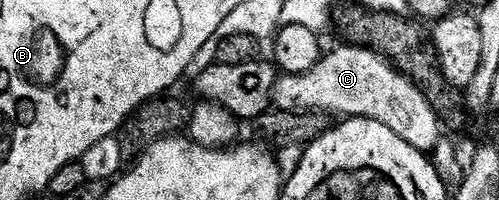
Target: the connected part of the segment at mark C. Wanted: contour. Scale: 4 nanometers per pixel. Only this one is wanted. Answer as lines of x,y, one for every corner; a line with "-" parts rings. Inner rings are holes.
347,45
348,47
336,47
332,52
321,54
320,59
305,75
289,75
281,78
274,88
274,103
279,110
307,113
310,111
337,111
340,117
353,119
373,119
386,129
398,133
402,141
414,145
420,151
428,153
435,148
441,138
440,127
442,120
436,110
430,105
430,101
420,90
412,84
400,71
396,70
383,55
377,55
375,51
359,45

